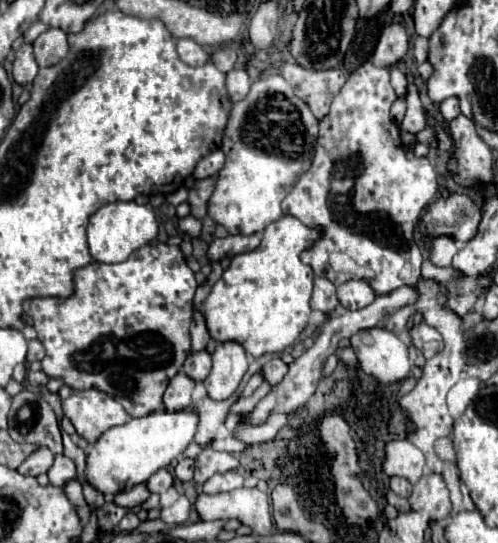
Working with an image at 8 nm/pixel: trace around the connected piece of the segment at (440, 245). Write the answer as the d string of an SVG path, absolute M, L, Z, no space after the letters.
M441 236L433 240L433 248L431 248L431 262L435 266L451 266L451 258L457 254L457 246L451 238Z

